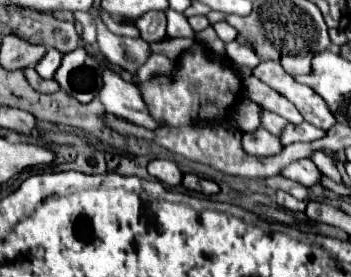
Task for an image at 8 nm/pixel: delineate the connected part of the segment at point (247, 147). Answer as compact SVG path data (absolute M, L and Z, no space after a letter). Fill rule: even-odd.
M265 128L243 134L243 150L253 156L275 156L283 150L279 136L269 134Z

